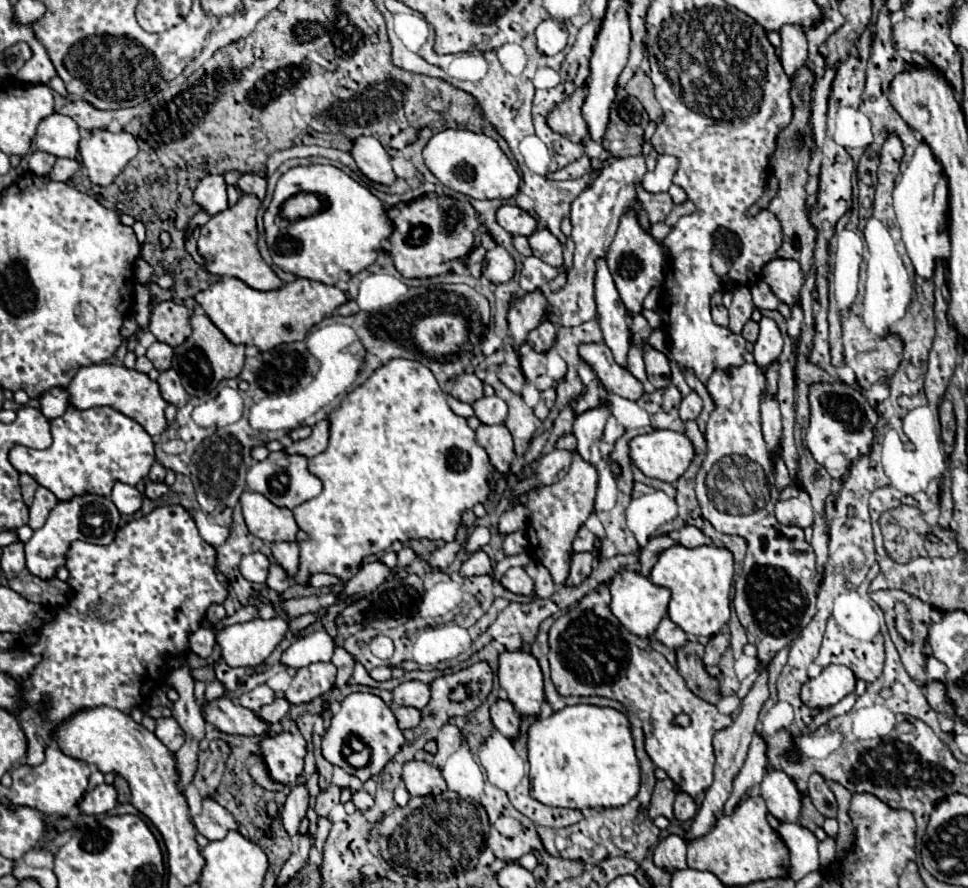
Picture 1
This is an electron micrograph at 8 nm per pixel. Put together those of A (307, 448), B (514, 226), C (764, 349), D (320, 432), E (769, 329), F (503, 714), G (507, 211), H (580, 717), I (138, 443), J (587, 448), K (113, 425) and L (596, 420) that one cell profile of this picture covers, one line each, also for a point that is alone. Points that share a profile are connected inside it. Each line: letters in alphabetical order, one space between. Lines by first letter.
A D
B G
C E
F
H
I K
J L

